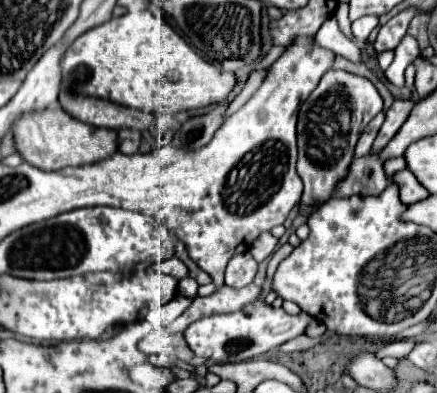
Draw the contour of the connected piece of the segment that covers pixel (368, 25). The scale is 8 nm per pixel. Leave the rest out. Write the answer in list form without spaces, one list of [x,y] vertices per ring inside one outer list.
[[[360,17],[352,23],[352,33],[356,41],[366,41],[372,29],[378,25],[378,17]]]

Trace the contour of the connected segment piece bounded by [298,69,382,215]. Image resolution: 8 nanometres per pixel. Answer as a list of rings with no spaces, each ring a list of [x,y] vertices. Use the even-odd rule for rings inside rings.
[[[330,69],[302,103],[298,115],[298,175],[304,181],[302,211],[312,211],[316,201],[324,203],[334,189],[334,183],[342,179],[346,165],[352,163],[354,145],[366,127],[382,111],[382,97],[374,83],[366,77]]]

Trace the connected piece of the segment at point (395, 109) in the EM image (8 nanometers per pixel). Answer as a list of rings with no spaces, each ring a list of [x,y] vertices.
[[[396,99],[396,101],[392,103],[392,107],[386,111],[386,121],[384,121],[384,125],[382,125],[376,141],[374,141],[372,151],[380,151],[382,147],[386,147],[386,143],[388,143],[388,141],[396,135],[396,131],[404,125],[404,121],[408,119],[410,111],[412,111],[412,101],[408,101],[408,99]]]

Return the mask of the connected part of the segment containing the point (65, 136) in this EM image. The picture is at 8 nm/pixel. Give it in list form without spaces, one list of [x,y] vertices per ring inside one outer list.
[[[60,107],[38,111],[34,115],[22,115],[22,119],[14,123],[14,141],[24,161],[42,171],[92,165],[118,151],[118,133],[114,129],[96,129],[86,123],[78,123],[70,119]]]

